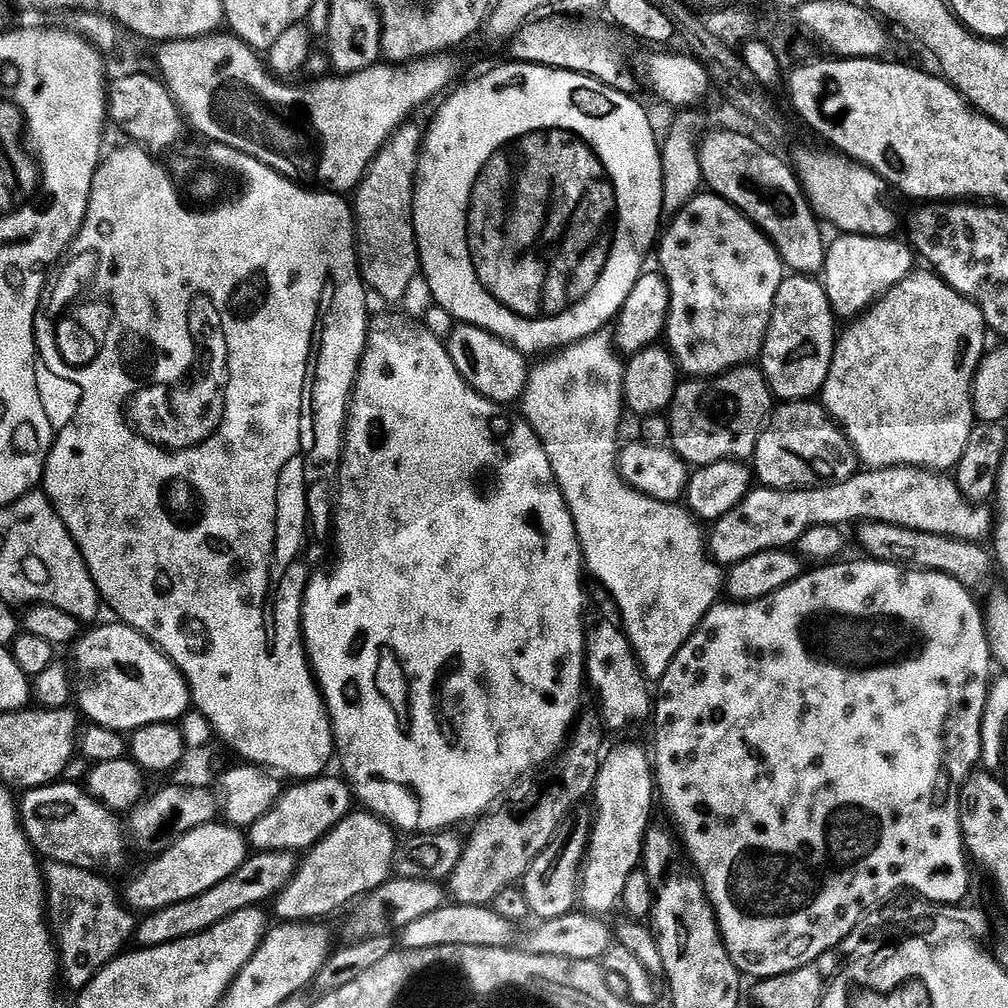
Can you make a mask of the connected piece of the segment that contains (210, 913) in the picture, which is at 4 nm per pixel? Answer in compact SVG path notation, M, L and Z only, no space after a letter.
M257 851L249 855L242 866L238 866L238 870L230 874L230 878L222 878L218 886L210 886L210 890L174 906L149 911L136 925L135 943L142 948L153 948L166 942L178 942L202 930L210 930L210 926L222 922L222 918L230 918L230 914L238 914L238 910L267 905L267 900L268 903L275 901L277 894L290 882L290 878L294 878L297 863L296 852Z

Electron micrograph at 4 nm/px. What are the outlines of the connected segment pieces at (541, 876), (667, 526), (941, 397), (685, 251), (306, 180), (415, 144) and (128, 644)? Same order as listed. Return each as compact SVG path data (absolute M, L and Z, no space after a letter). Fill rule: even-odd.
M587 819L578 821L573 826L568 841L561 848L549 846L540 856L539 861L533 863L528 873L525 874L522 881L524 900L528 903L529 910L537 916L537 921L557 919L573 911L580 894L580 877L588 850L589 835L589 821Z
M608 330L595 332L541 360L544 361L537 368L535 365L529 371L528 384L524 387L523 419L542 442L546 458L550 458L556 485L562 490L574 518L584 568L592 571L593 578L612 595L620 611L619 623L636 651L645 677L659 682L666 670L670 670L670 662L674 662L678 650L682 650L696 627L704 621L704 616L721 599L726 584L725 573L706 547L706 532L700 529L703 528L701 521L687 507L665 499L655 500L651 494L629 486L618 471L620 419L626 416L625 361L617 355L613 333Z
M913 270L904 280L885 293L867 311L861 313L851 321L848 329L839 333L836 349L830 362L830 374L826 374L826 382L822 389L822 403L829 416L839 427L844 429L844 435L852 444L856 459L865 469L894 468L898 464L906 464L909 468L926 468L941 474L955 469L962 458L962 450L966 450L966 442L970 442L970 434L974 427L974 413L972 410L972 380L976 376L976 367L986 351L984 332L986 325L982 318L982 310L974 306L962 294L958 294L935 271L920 272ZM923 420L940 420L940 428L924 428Z
M707 195L694 197L673 218L672 225L663 229L658 240L658 268L668 281L666 347L675 358L677 369L688 378L721 376L732 368L751 365L759 357L774 310L774 298L786 275L786 261L772 239L729 200Z
M228 76L228 80L220 80L220 84L216 84L216 92L212 92L212 108L208 108L208 133L203 139L214 144L225 144L242 154L250 154L301 186L316 185L316 164L320 164L324 136L320 136L320 128L312 124L308 104L300 104L300 100L284 108L284 104L264 100L264 92L260 92L256 84ZM288 144L296 144L296 152L300 152L300 156L296 156L296 152L288 152Z
M405 122L396 129L395 134L368 165L366 175L354 192L354 231L358 237L360 275L364 277L365 285L384 300L402 299L407 294L412 279L421 271L420 251L412 225L412 191L416 188L416 165L420 163L422 128L412 123Z
M115 623L89 632L87 629L71 645L75 707L84 711L93 725L123 734L133 734L154 723L179 721L179 716L190 708L183 672L138 629Z

